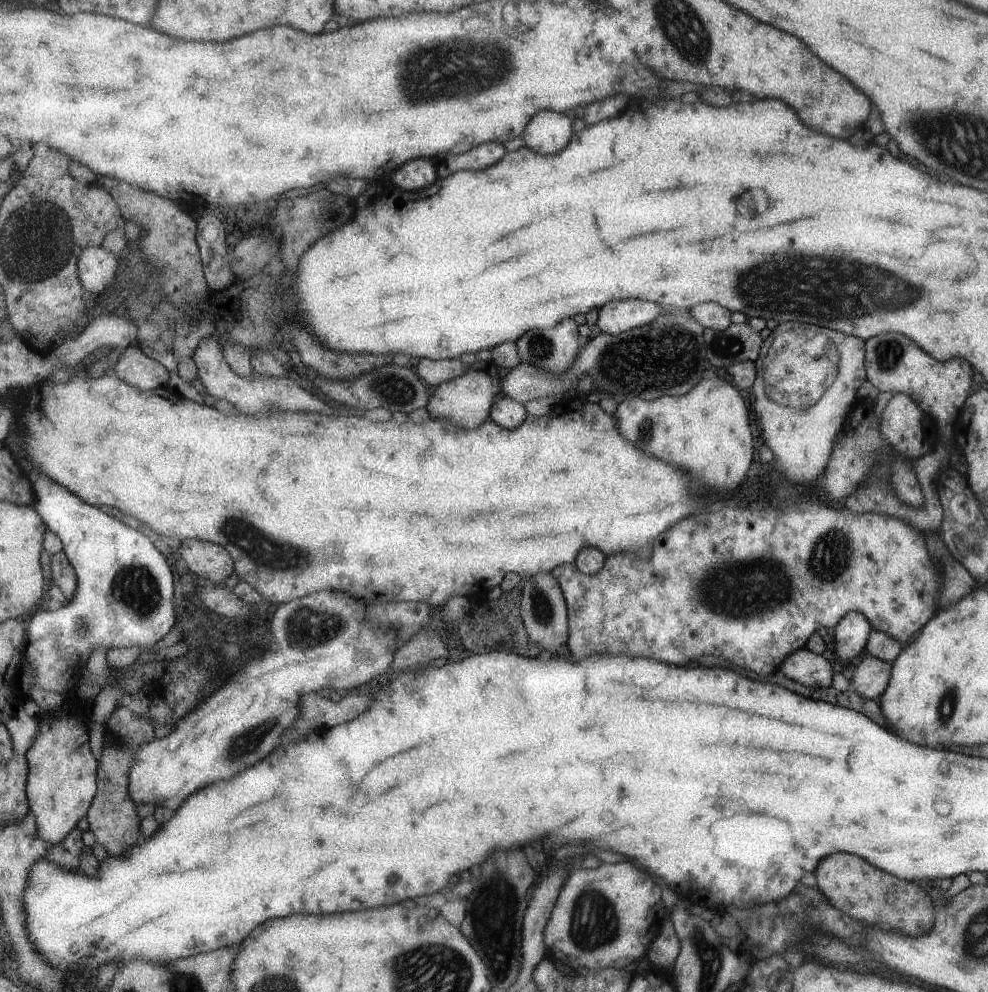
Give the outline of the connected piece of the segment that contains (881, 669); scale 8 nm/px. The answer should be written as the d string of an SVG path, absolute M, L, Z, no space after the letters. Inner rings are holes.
M868 654L853 670L852 688L864 699L876 699L887 686L891 665Z

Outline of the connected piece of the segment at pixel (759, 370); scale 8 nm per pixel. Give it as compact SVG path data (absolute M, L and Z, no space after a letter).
M787 320L787 322L779 323L771 331L771 334L762 341L758 357L753 361L753 364L756 368L756 377L751 386L755 399L753 408L760 420L763 442L765 442L767 448L773 452L777 470L785 476L785 480L789 478L789 480L795 482L795 484L809 484L809 482L813 482L813 480L817 478L817 474L821 474L821 470L825 468L827 458L829 458L829 450L831 450L831 444L833 444L833 436L841 429L848 410L855 404L855 391L867 378L867 371L864 369L864 340L853 335L831 330L827 327Z

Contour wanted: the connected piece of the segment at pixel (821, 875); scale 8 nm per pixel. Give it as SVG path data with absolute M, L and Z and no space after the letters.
M829 854L829 858L817 866L814 875L825 900L848 918L863 920L865 924L905 936L921 936L937 926L937 902L933 902L933 894L929 894L925 886L903 882L881 870L875 872L869 862L853 854Z

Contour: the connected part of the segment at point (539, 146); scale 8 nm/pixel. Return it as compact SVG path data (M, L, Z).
M541 110L525 130L525 142L541 154L561 152L573 138L573 120L567 114Z

